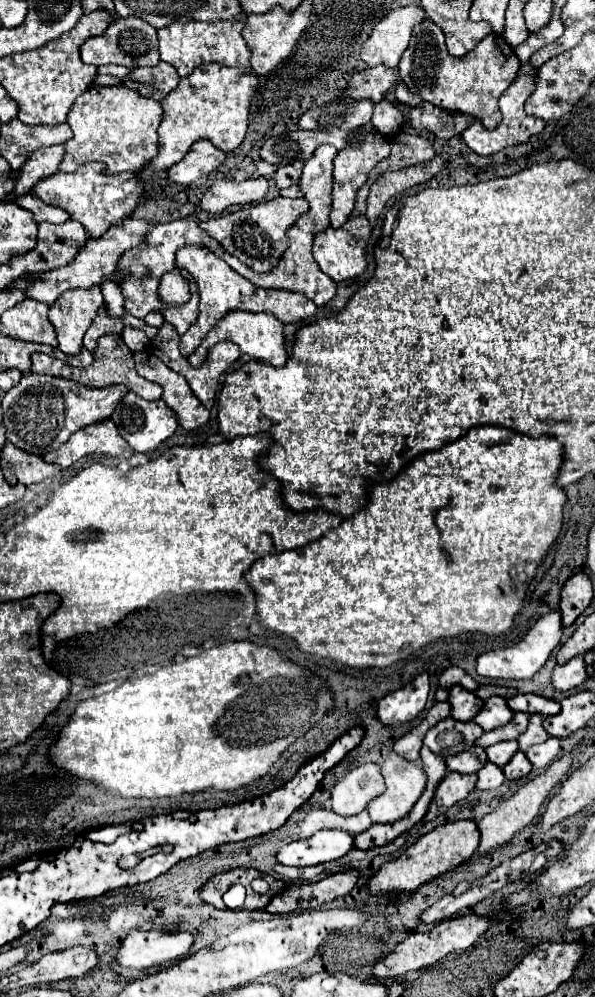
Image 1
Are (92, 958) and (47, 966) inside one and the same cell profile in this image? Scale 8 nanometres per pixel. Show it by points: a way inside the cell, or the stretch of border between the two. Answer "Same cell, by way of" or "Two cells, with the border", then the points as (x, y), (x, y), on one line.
Same cell, by way of (84, 966), (69, 968)

